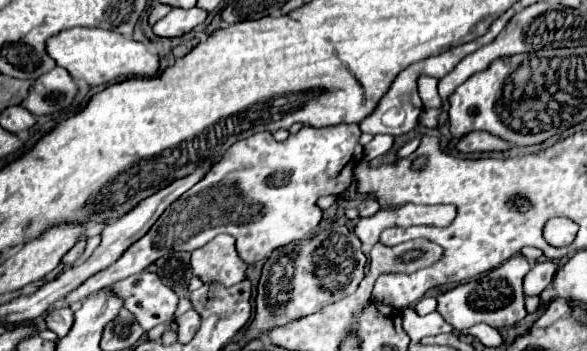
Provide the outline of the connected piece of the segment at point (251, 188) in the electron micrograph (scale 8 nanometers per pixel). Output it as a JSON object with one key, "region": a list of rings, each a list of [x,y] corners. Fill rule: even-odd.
{"region":[[[336,124],[326,128],[302,126],[298,134],[288,136],[284,142],[276,142],[270,132],[240,140],[198,184],[172,202],[156,224],[134,242],[120,260],[90,276],[82,286],[70,292],[66,304],[84,302],[92,292],[142,272],[160,256],[170,252],[192,252],[218,234],[234,236],[238,256],[244,258],[246,264],[266,260],[274,250],[308,238],[322,218],[316,200],[332,192],[342,194],[350,186],[352,170],[362,158],[362,146],[358,144],[360,134],[356,124]],[[190,200],[196,204],[190,206]]]}

